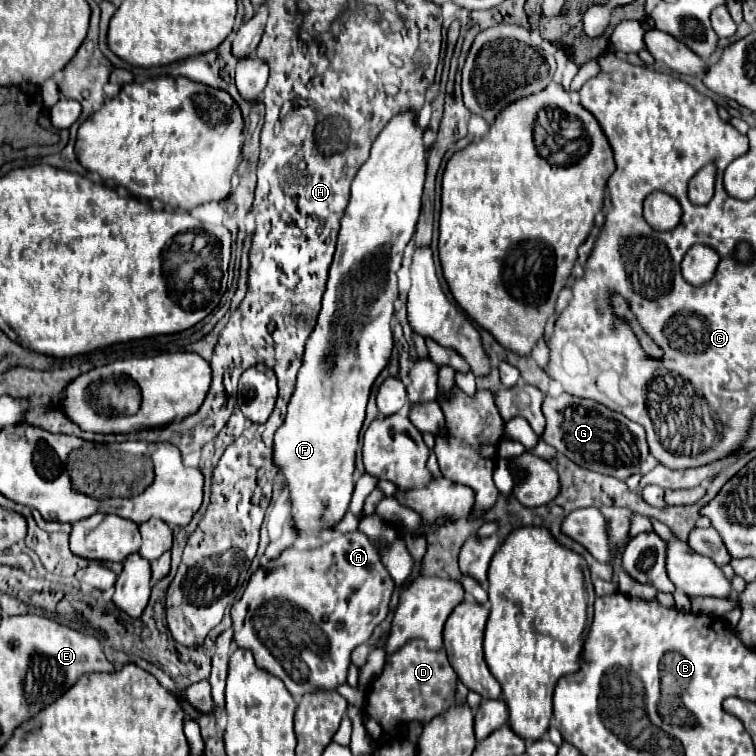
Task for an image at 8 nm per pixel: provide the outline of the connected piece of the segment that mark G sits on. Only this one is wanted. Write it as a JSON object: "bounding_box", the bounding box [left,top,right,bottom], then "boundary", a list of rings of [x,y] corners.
{"bounding_box":[542,393,650,481],"boundary":[[[562,393],[556,399],[546,397],[542,411],[546,417],[546,431],[542,439],[580,467],[624,481],[630,475],[640,473],[640,465],[650,455],[644,429],[622,413],[612,411],[596,401]]]}

